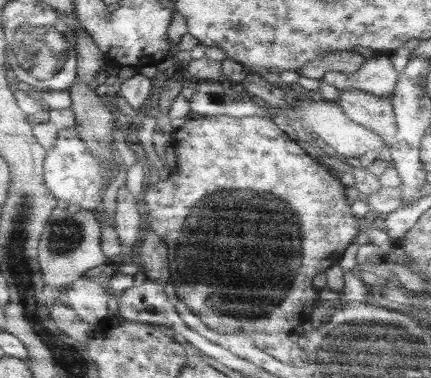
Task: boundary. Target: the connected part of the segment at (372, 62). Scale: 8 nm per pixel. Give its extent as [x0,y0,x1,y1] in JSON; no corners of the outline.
[346,55,399,98]

